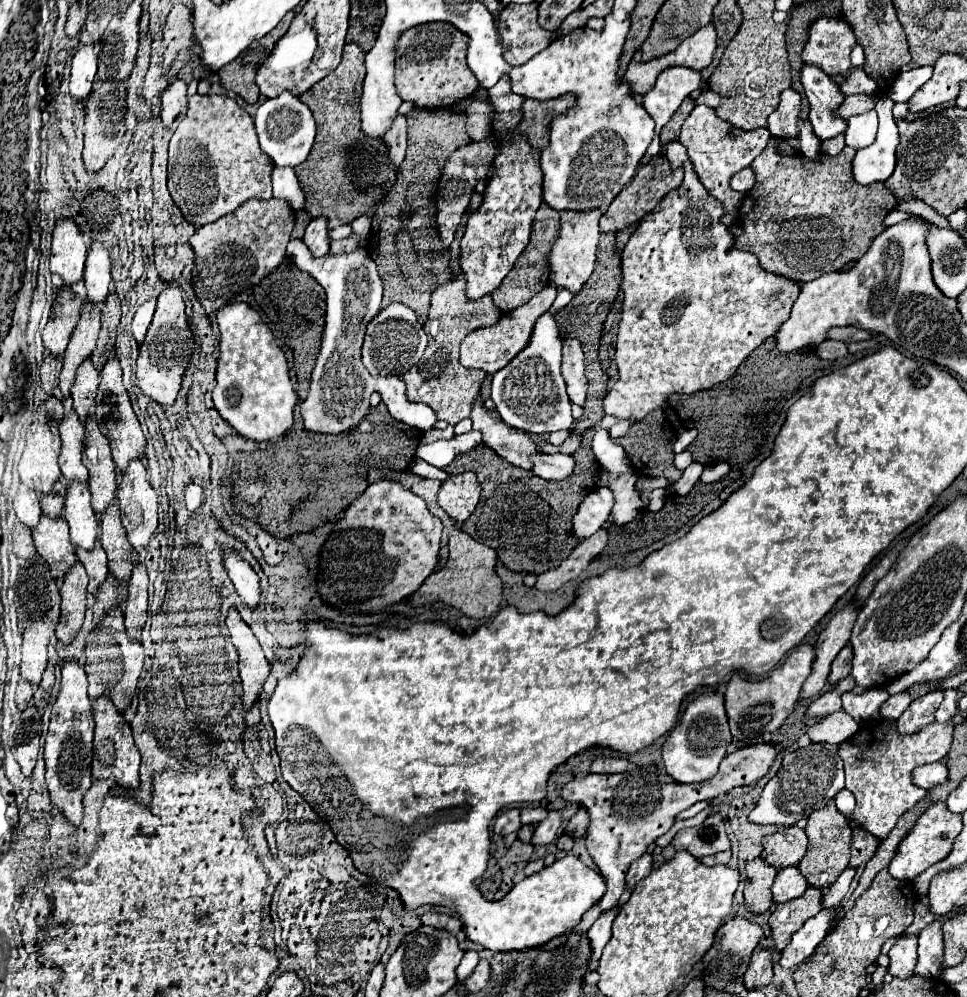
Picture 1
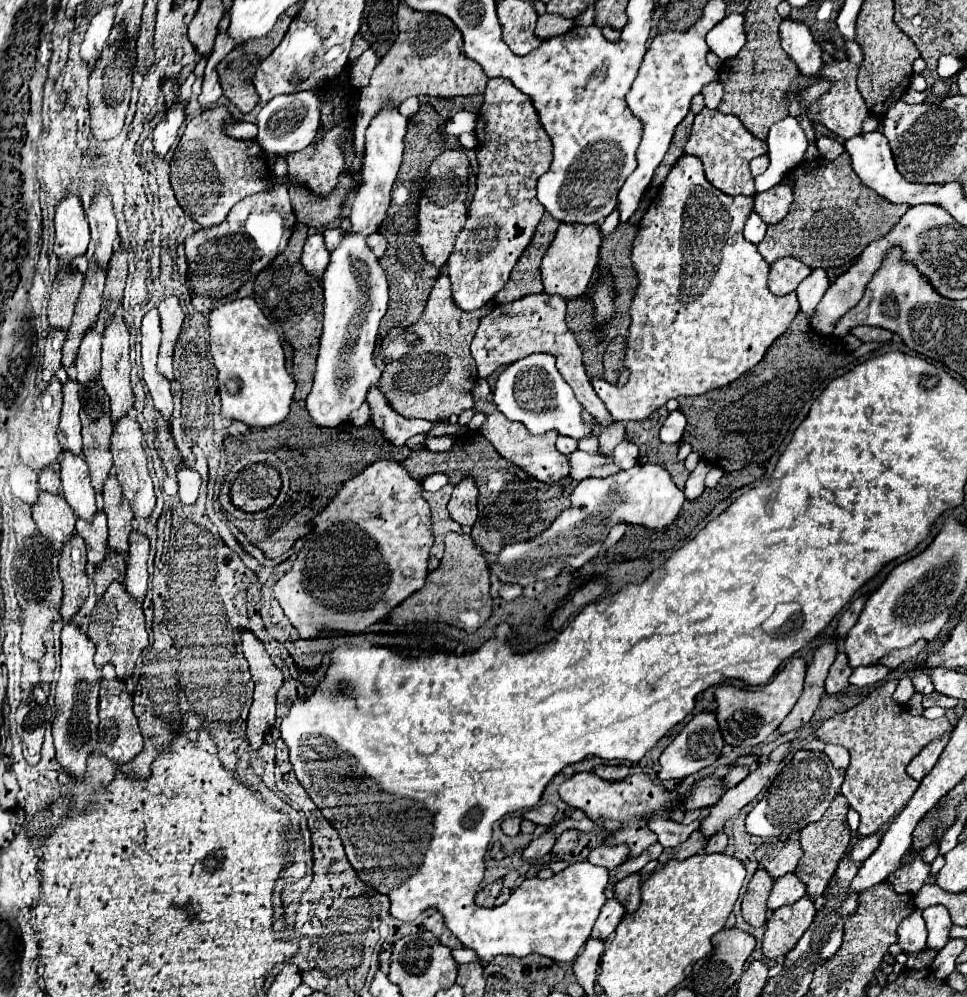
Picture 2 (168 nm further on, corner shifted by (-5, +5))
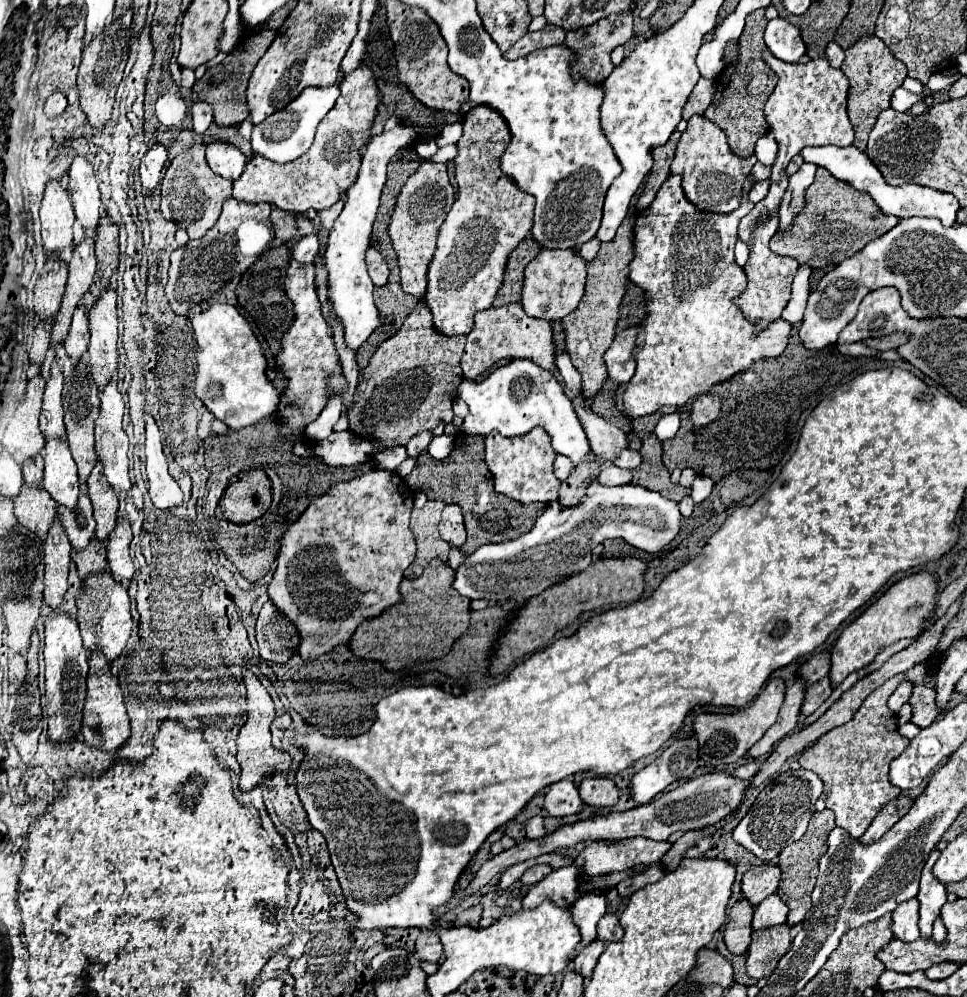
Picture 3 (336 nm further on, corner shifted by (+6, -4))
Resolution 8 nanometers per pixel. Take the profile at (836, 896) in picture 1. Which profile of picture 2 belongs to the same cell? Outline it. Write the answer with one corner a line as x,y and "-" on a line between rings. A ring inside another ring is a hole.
882,831
872,833
870,837
860,837
858,843
852,847
852,859
860,859
860,861
864,861
864,859
878,847
880,839
882,839

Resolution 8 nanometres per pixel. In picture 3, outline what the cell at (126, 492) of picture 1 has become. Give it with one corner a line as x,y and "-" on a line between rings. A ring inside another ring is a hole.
113,380
109,382
109,386
101,390
101,414
95,422
95,450
103,464
103,474
109,486
119,494
129,494
131,482
129,482
129,458
127,458
127,434
123,432
123,408
125,404
121,400
121,392
117,390
117,384

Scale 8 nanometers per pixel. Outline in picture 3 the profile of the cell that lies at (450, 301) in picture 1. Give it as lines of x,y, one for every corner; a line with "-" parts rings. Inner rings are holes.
419,300
415,310
407,316
401,330
387,338
377,352
371,356
369,366
361,374
361,382
355,394
355,406
347,412
349,430
357,436
371,434
385,446
407,444
415,434
423,430
433,430
439,424
449,424
453,420
451,404
457,398
457,388
463,382
463,372
459,366
463,346
467,336
445,336
433,328
433,318
425,300

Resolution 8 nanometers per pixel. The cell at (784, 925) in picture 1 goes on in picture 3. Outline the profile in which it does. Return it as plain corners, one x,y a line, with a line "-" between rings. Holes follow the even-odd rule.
781,924
765,930
755,930
747,950
747,976
761,980
767,978
777,962
785,956
791,946
791,926

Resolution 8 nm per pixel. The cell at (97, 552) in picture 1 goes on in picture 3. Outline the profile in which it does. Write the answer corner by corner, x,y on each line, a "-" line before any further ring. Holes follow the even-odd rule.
81,492
77,510
73,510
73,512
63,508
63,506
59,506
57,508
57,518
59,518
61,526
67,532
71,546
77,552
85,550
89,540
93,538
93,532
95,532
95,518
93,518
93,508
91,508
89,496

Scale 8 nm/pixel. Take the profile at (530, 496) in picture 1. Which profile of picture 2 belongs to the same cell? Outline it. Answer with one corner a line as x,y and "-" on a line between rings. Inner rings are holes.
480,431
464,433
454,441
452,449
444,453
432,453
428,449
412,451
410,457
406,459
406,471
416,481
422,481
432,473
444,473
448,475
452,485
462,481
462,477
472,477
478,485
480,519
478,525
472,527
470,537
480,549
492,555
500,553
500,547
504,545
530,539
548,529
550,523
556,519
556,515
560,515
560,511
570,507
570,495
576,487
576,483
570,477
562,479
560,483
546,485
524,475
520,467
500,457
498,451
492,447
492,443

